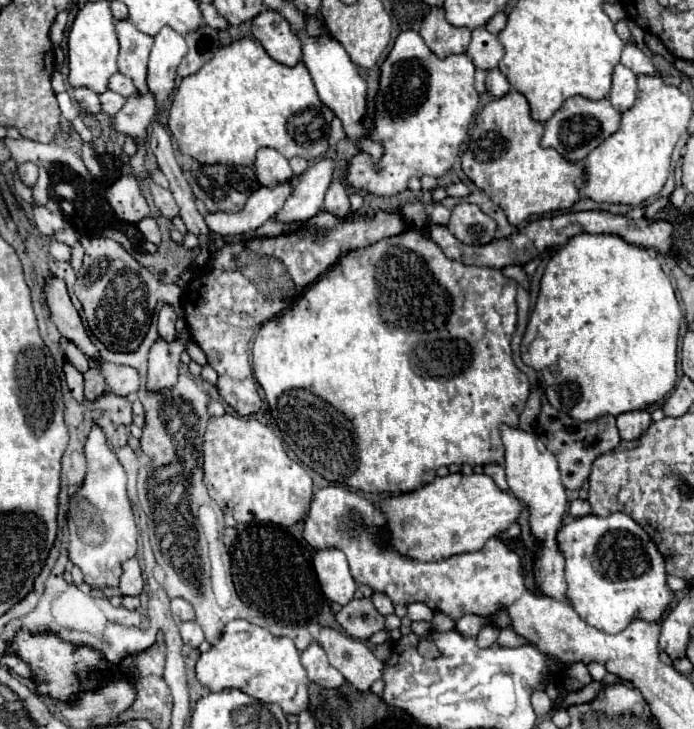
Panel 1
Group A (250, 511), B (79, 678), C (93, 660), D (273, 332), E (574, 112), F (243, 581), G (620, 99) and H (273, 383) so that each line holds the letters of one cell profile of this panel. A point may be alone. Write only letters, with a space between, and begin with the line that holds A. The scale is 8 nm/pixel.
A
B C
D H
E
F
G

